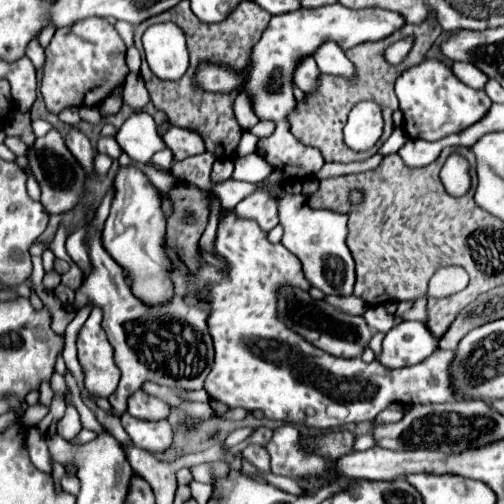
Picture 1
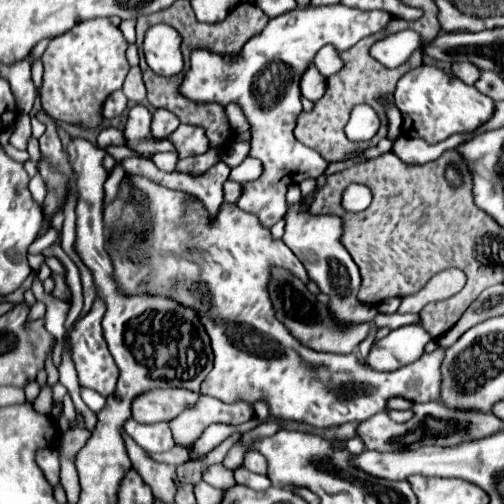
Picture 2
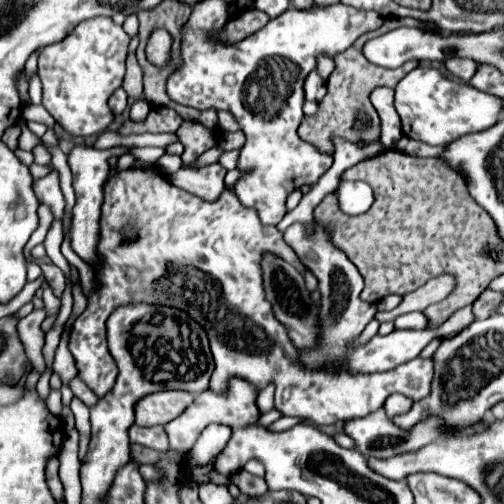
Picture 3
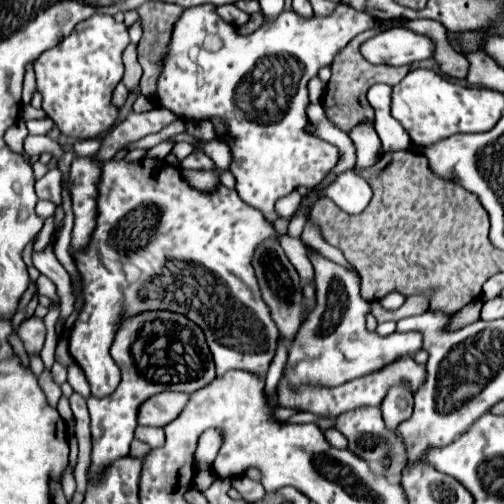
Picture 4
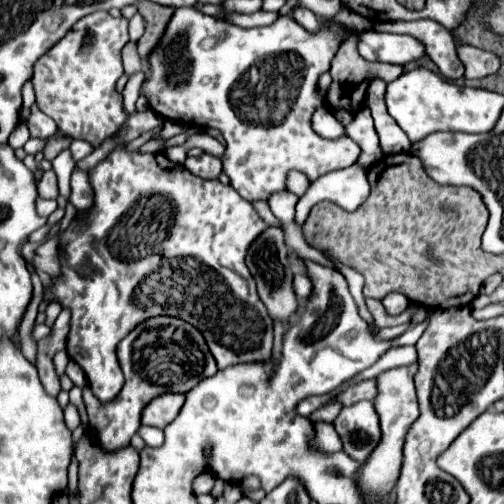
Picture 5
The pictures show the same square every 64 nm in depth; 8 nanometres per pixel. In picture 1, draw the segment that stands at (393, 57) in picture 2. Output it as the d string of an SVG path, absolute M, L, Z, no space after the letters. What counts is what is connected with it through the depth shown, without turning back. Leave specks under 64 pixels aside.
M400 40L400 42L394 42L388 50L386 50L386 60L390 64L398 64L400 60L404 60L404 56L408 54L408 50L412 48L412 40Z

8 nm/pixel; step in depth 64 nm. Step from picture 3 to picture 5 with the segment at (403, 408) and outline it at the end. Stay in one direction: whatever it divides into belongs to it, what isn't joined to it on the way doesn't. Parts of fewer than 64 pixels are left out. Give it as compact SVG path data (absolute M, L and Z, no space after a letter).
M418 361L412 366L392 368L376 376L378 380L378 396L374 400L376 412L380 416L380 428L382 428L382 440L368 458L368 462L362 466L358 474L358 484L366 500L384 500L384 496L392 490L394 480L400 474L402 466L402 446L404 446L404 432L408 426L418 418L418 400L416 400L416 389L414 375L418 370Z

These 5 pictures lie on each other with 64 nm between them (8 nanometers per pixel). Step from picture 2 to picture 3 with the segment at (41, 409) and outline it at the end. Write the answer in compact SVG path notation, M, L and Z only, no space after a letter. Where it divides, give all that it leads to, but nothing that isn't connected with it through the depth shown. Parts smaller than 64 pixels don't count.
M46 367L44 374L40 376L36 386L38 396L42 398L42 402L46 402L48 394L50 394L50 384L48 384L48 380L50 380L51 374L52 374L52 369Z

